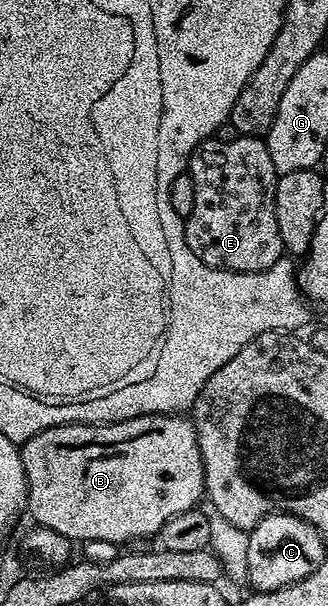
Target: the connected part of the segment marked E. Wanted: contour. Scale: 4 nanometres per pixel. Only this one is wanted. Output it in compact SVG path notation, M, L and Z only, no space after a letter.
M232 135L229 141L203 141L192 152L186 172L194 181L194 209L184 221L186 247L206 263L222 271L257 273L274 267L285 256L282 235L276 218L276 178L274 162L270 159L267 144L259 137Z

